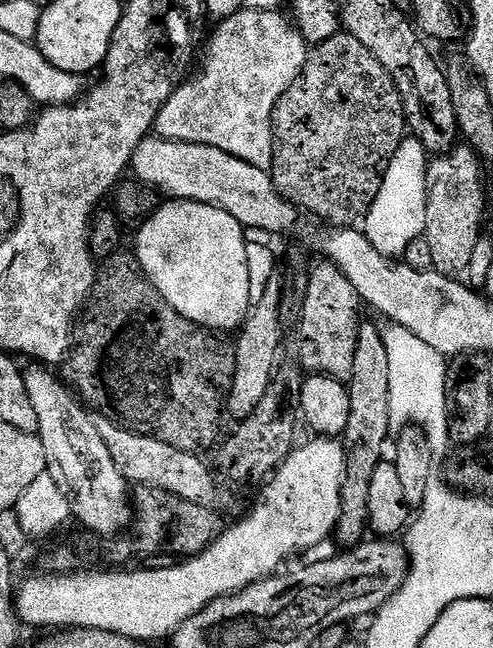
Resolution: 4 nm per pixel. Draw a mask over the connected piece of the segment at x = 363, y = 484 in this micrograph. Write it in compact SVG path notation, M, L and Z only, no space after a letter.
M361 323L358 330L358 350L354 350L354 370L347 381L350 394L350 422L346 426L342 437L346 462L344 475L344 489L342 490L342 506L340 507L339 522L336 523L334 538L343 547L355 547L361 543L368 532L368 507L370 506L370 481L374 479L374 470L385 459L384 447L389 447L390 436L393 431L390 426L390 358L386 354L386 342L381 325Z

